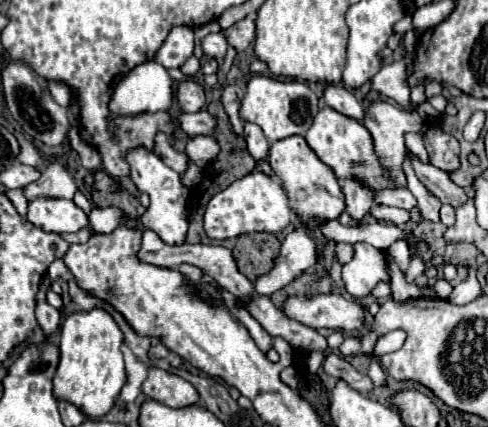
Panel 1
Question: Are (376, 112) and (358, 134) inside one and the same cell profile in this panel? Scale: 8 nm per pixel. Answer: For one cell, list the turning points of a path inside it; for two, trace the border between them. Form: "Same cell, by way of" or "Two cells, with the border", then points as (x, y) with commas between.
Two cells, with the border (362, 121), (363, 126), (369, 130), (370, 135), (373, 137), (375, 154), (381, 160), (382, 169), (388, 175)

